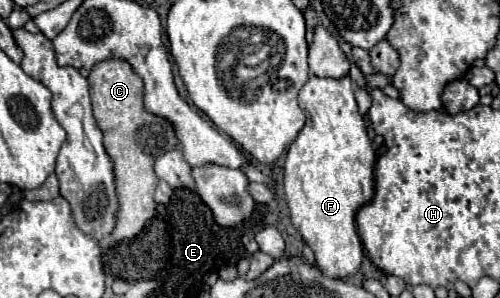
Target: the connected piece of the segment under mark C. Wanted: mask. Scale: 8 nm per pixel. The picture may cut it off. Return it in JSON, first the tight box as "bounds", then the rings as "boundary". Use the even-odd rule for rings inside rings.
{"bounds":[87,60,177,240],"boundary":[[[123,60],[99,62],[89,72],[87,80],[91,88],[95,122],[103,130],[103,144],[115,170],[115,190],[119,210],[111,236],[115,240],[129,240],[137,236],[143,230],[145,222],[155,214],[153,192],[159,180],[153,172],[153,162],[163,152],[177,148],[177,138],[173,126],[167,120],[149,114],[143,108],[143,80],[131,70],[127,62]],[[139,140],[143,140],[143,148]]]}

